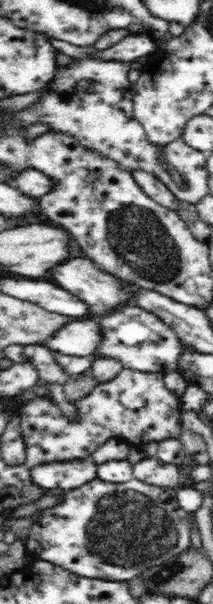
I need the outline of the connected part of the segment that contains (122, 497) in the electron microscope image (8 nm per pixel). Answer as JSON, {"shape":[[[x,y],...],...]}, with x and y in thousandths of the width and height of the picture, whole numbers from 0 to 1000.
{"shape":[[[455,791],[300,816],[286,833],[211,843],[108,901],[122,921],[155,929],[221,929],[418,959],[587,964],[775,935],[897,904],[892,856],[840,839],[831,808],[737,806],[624,791],[587,800],[512,800]]]}

